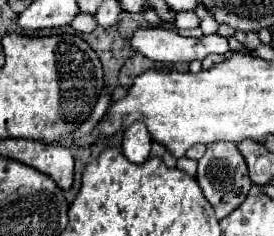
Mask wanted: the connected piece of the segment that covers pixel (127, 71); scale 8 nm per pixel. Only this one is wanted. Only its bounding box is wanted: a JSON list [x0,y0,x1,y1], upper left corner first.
[119,54,155,88]

